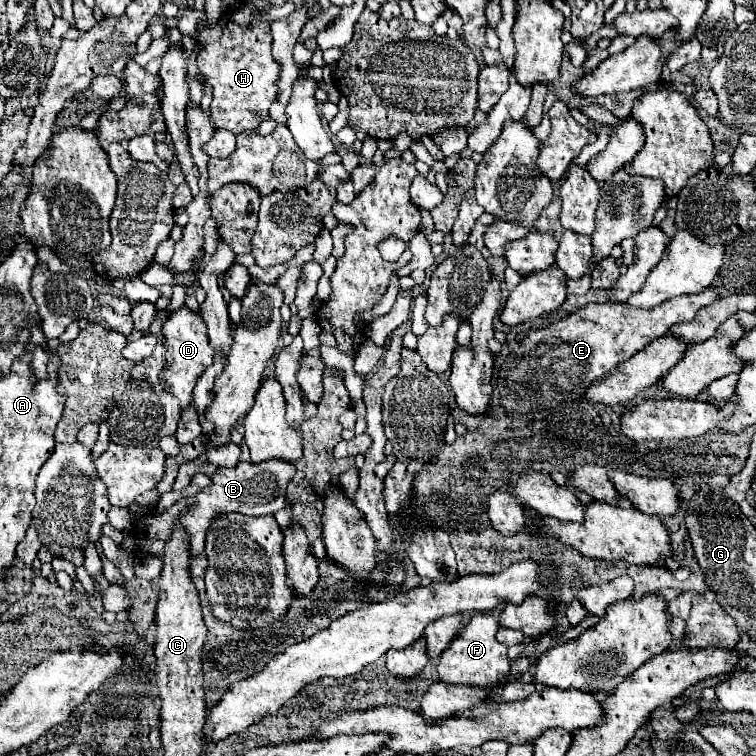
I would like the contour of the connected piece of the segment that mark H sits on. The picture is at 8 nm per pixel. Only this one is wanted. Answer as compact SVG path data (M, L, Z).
M265 1L253 3L259 3L259 9L255 5L229 9L223 19L199 31L195 37L197 43L205 43L197 57L197 67L213 87L213 101L209 109L211 121L217 129L227 129L235 135L247 129L257 129L261 121L269 119L269 107L277 99L277 75L281 71L271 55L271 25L261 17L269 5Z

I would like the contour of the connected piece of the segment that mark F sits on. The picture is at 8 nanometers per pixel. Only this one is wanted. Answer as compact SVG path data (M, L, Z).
M477 613L471 617L471 621L463 627L461 633L453 637L449 647L439 657L439 679L445 683L463 683L463 685L477 685L485 687L489 693L493 693L503 677L509 671L509 659L507 659L507 647L501 645L495 639L495 633L499 629L499 623L493 615Z

